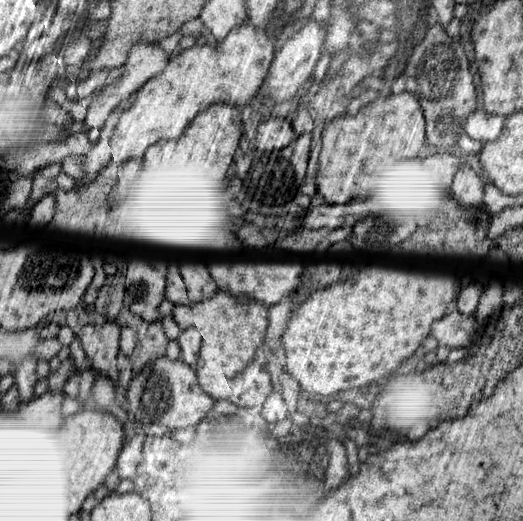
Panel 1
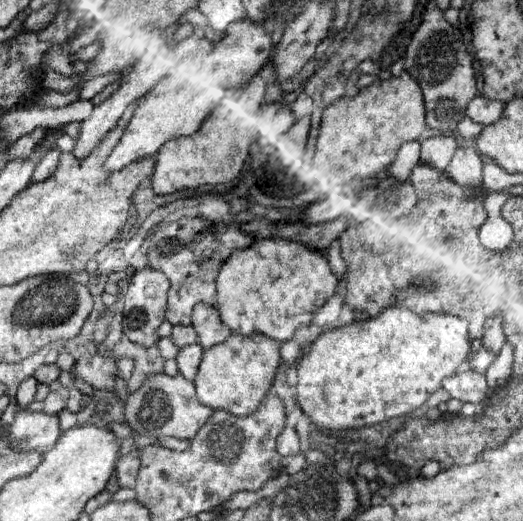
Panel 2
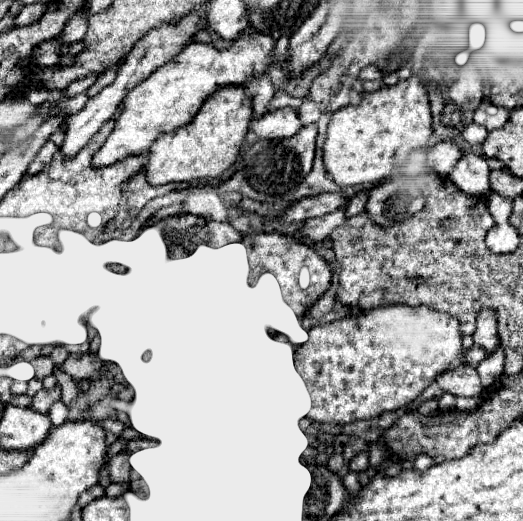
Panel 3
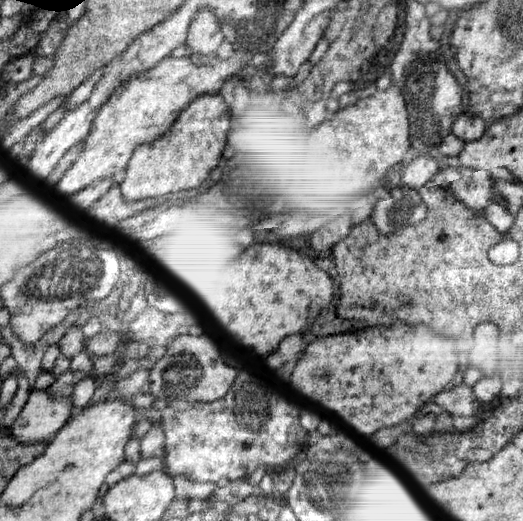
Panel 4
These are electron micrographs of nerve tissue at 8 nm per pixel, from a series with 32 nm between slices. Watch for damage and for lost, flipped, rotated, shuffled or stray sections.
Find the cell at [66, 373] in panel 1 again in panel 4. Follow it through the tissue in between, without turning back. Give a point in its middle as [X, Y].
[63, 387]

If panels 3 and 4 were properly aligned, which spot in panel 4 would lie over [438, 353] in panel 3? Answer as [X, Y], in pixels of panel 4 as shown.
[436, 371]

